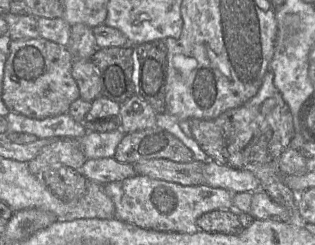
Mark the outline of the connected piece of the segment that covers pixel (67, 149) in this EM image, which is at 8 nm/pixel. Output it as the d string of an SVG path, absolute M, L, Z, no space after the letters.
M60 138L45 146L27 165L30 172L37 175L51 165L64 165L77 170L86 160L80 138Z

